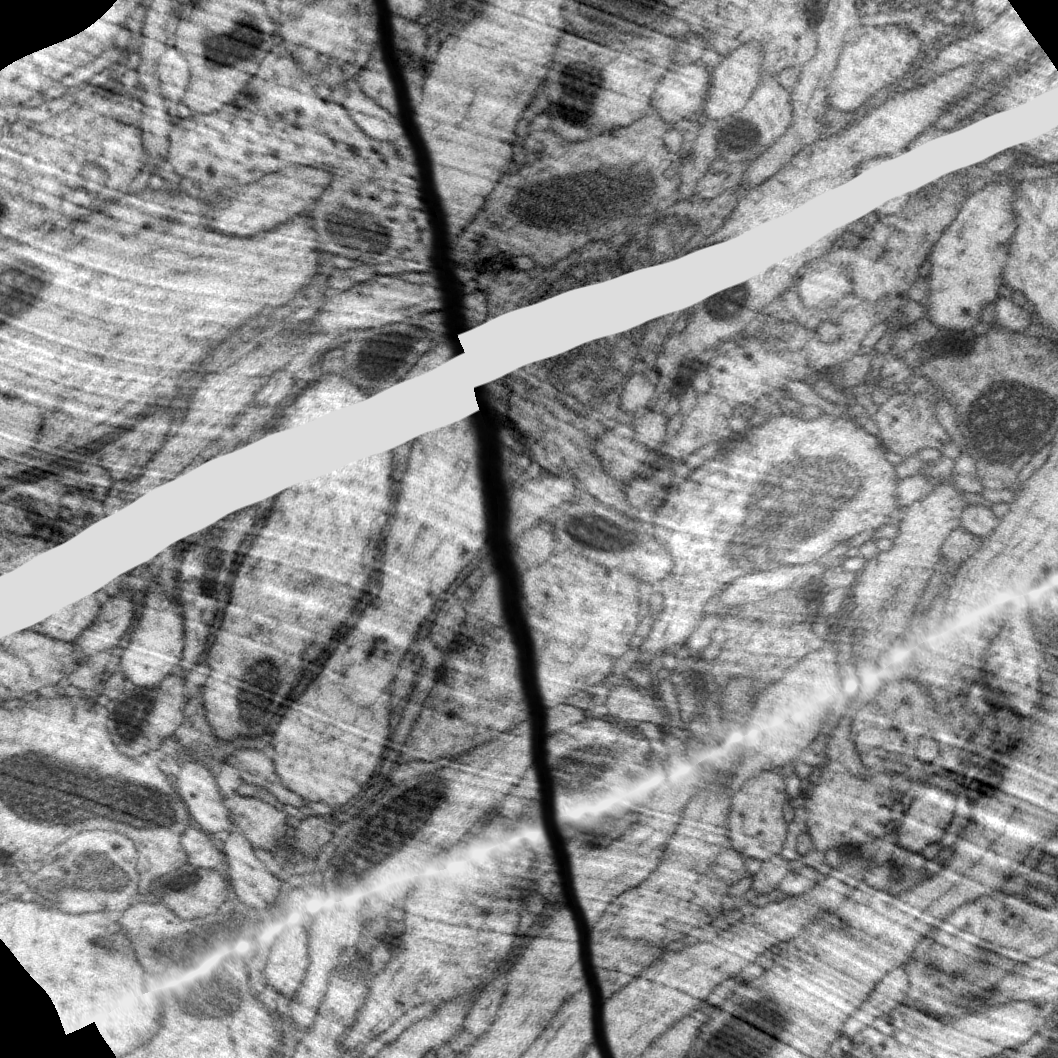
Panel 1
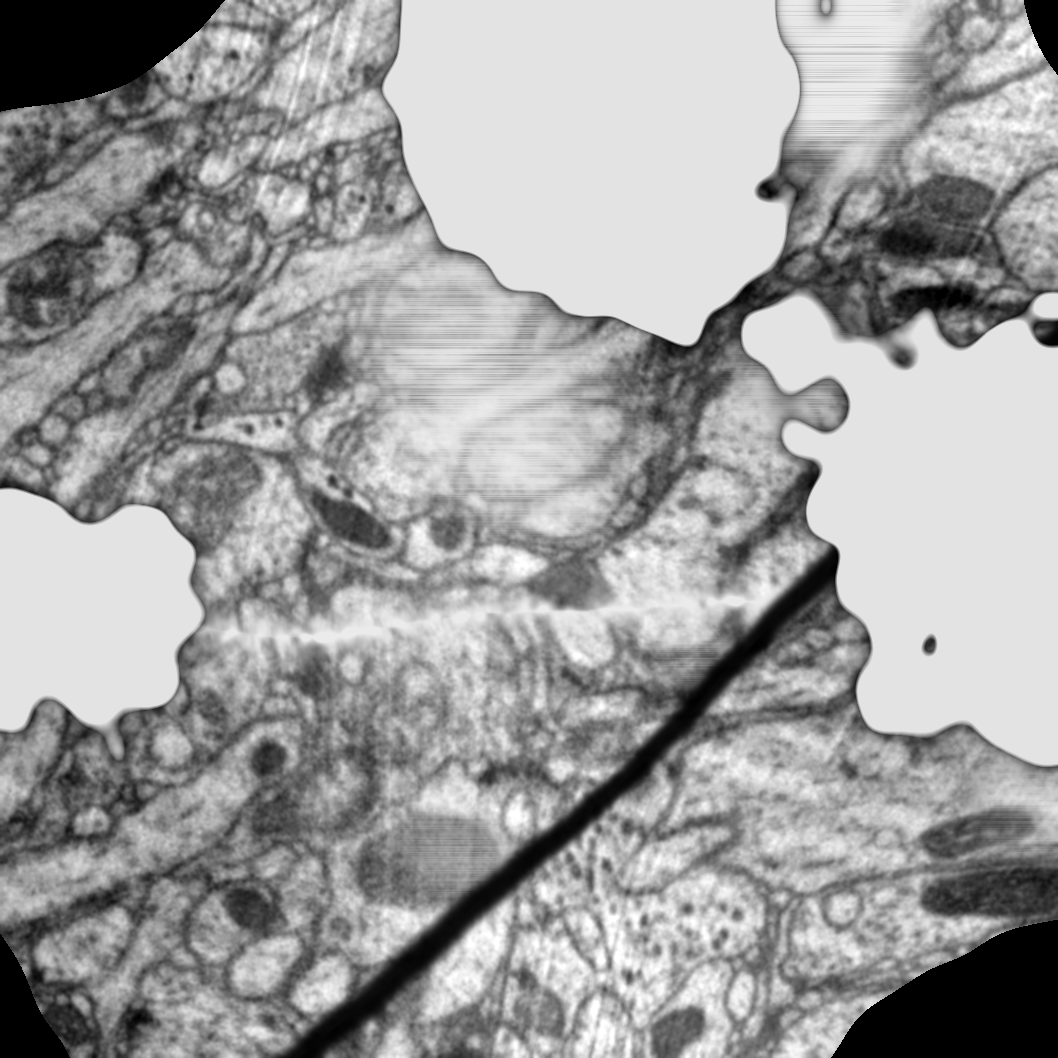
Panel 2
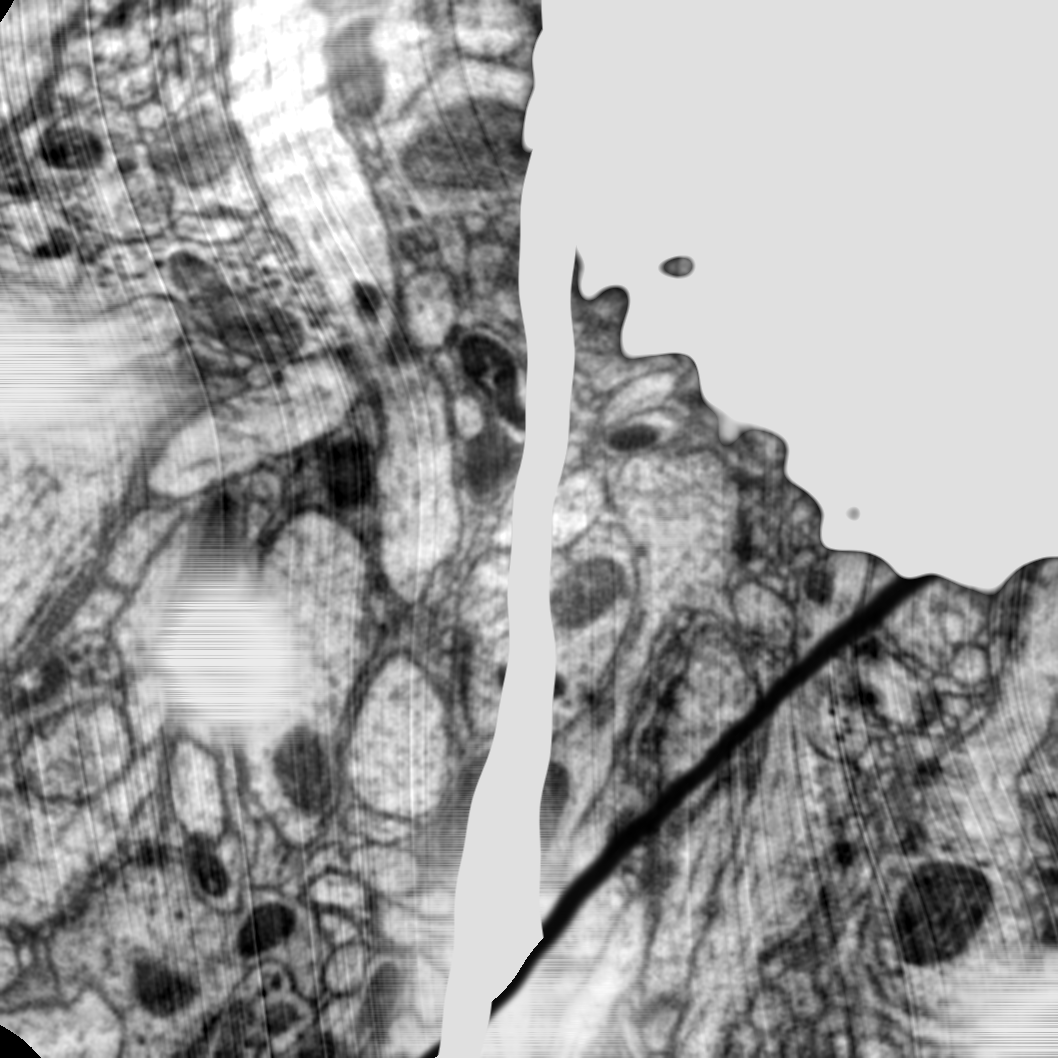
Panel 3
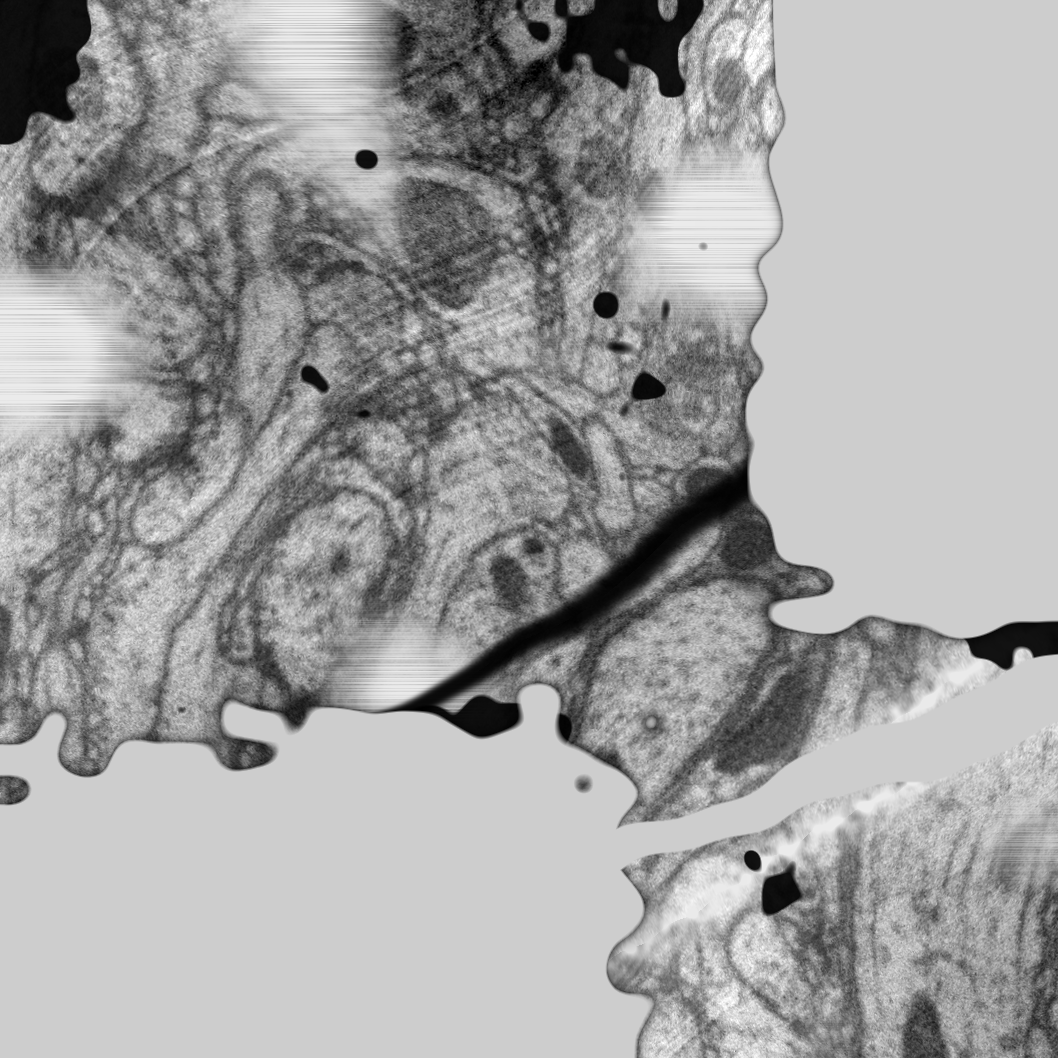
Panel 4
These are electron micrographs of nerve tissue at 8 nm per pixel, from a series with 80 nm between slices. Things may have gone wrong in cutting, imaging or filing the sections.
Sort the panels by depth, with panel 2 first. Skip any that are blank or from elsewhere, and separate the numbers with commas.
2, 1, 4, 3

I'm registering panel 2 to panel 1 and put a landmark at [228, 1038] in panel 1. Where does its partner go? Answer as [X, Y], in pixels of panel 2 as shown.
[940, 160]

